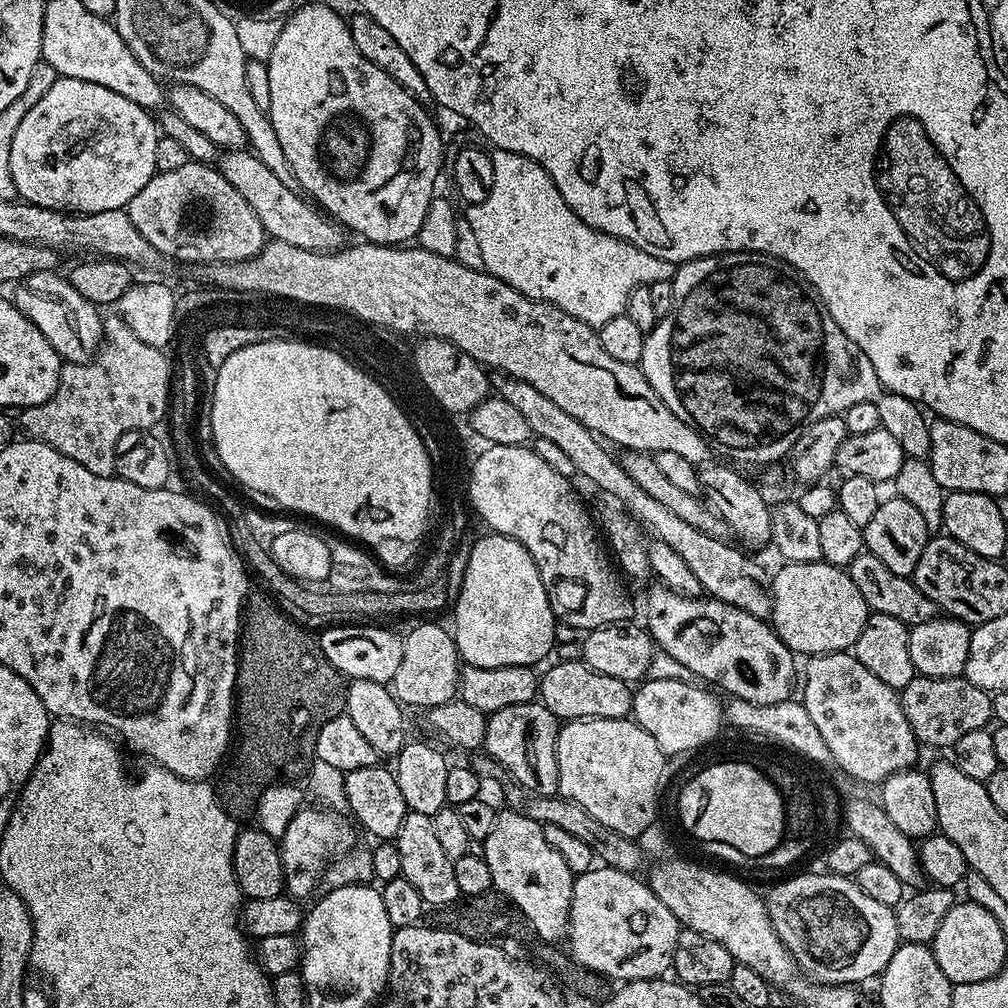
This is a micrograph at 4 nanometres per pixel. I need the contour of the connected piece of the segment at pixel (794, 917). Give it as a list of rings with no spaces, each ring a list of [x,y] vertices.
[[[827,870],[804,872],[773,886],[764,896],[768,917],[786,950],[796,960],[801,972],[815,983],[829,986],[860,986],[863,980],[879,977],[886,962],[894,958],[894,950],[902,941],[896,925],[896,913],[891,908],[874,902],[857,886],[855,879],[833,876]]]

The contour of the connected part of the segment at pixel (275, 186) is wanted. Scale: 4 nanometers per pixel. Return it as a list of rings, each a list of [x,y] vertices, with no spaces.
[[[243,148],[225,151],[219,157],[218,167],[222,178],[226,178],[226,182],[230,182],[230,186],[234,186],[246,202],[250,202],[271,239],[290,242],[290,246],[302,246],[302,250],[311,252],[339,252],[345,247],[345,233],[341,227],[320,211],[315,203],[282,186],[282,181],[256,157],[255,152]]]

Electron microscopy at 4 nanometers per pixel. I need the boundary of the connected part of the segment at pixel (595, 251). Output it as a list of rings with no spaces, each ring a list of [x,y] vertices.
[[[501,148],[495,149],[491,157],[494,162],[494,186],[490,186],[490,198],[486,198],[486,202],[467,205],[466,219],[478,238],[485,262],[484,271],[506,282],[506,286],[514,286],[514,290],[532,300],[557,304],[566,310],[566,314],[598,330],[610,322],[610,318],[625,315],[628,299],[634,290],[654,282],[671,280],[675,276],[677,265],[666,258],[654,258],[654,254],[646,254],[646,250],[630,242],[586,226],[586,222],[582,222],[582,218],[566,206],[566,198],[562,198],[558,186],[554,186],[550,174],[546,174],[538,162]]]

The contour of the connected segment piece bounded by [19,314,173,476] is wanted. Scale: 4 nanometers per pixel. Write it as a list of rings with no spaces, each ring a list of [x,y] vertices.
[[[119,314],[112,316],[105,315],[104,322],[104,339],[100,341],[100,348],[96,351],[96,355],[84,364],[65,363],[60,370],[58,378],[58,386],[54,390],[54,394],[50,394],[50,398],[46,398],[46,402],[35,404],[29,408],[23,409],[19,413],[20,424],[24,427],[23,435],[30,440],[37,440],[46,446],[50,446],[54,450],[58,450],[58,454],[66,454],[66,458],[74,458],[74,462],[78,462],[78,466],[86,466],[86,470],[90,470],[90,474],[98,474],[99,476],[115,476],[116,467],[114,466],[114,446],[118,446],[118,438],[122,438],[122,434],[126,434],[130,430],[152,430],[157,426],[156,423],[165,419],[168,411],[168,393],[172,383],[173,365],[164,357],[165,353],[161,349],[154,346],[146,346],[146,342],[142,342],[142,338],[138,338],[134,334],[134,330],[130,330],[130,326],[126,326],[126,322]]]

